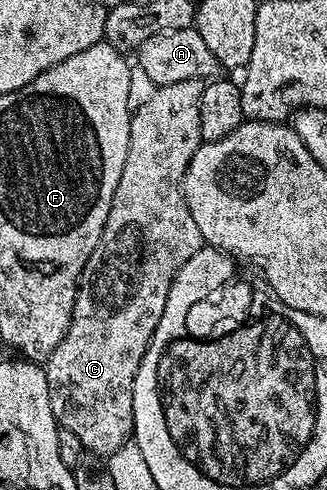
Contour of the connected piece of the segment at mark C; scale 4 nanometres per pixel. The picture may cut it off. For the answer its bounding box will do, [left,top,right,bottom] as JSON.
[44,80,204,458]

